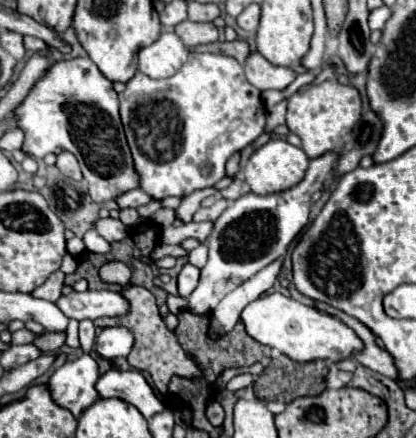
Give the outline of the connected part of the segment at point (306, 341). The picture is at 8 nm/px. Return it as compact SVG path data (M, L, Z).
M273 292L269 296L261 296L259 300L251 302L243 314L241 322L245 324L251 338L257 342L277 348L283 354L287 354L295 362L311 362L311 360L343 360L351 358L355 350L363 350L363 342L359 342L359 336L337 318L305 306L301 302L295 302L293 298L287 298L279 292Z

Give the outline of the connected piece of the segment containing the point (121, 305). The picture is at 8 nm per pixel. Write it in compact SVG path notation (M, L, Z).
M85 290L85 292L69 292L57 300L57 306L67 318L75 320L97 320L101 316L123 316L131 308L127 298L121 292L113 290Z

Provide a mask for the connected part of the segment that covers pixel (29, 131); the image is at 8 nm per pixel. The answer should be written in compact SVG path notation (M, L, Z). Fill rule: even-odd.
M71 58L71 60L61 60L51 64L43 74L43 78L39 78L39 82L31 88L27 98L13 110L13 118L25 134L25 142L21 146L25 154L35 158L43 158L49 152L61 154L63 150L75 154L75 158L79 160L81 172L89 184L89 196L95 202L113 200L119 194L139 186L139 178L135 174L131 152L127 148L127 140L119 120L117 92L113 90L113 84L101 74L101 70L93 64L91 58Z

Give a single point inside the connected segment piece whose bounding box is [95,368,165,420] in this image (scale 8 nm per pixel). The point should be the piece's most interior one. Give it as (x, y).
(130, 386)

